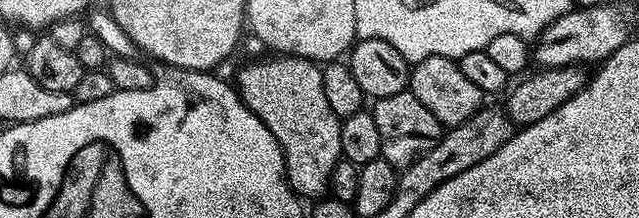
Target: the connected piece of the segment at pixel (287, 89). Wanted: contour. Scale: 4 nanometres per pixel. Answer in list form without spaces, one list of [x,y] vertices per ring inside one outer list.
[[[274,54],[249,61],[235,76],[238,95],[271,129],[271,137],[279,141],[285,158],[285,177],[289,187],[298,197],[316,201],[330,190],[332,171],[343,159],[341,153],[342,120],[327,105],[327,93],[323,93],[323,70],[311,59],[294,55]]]

